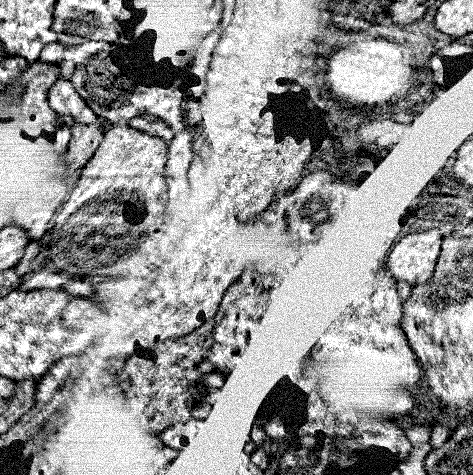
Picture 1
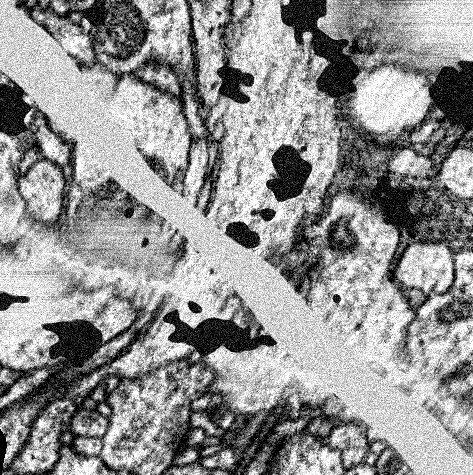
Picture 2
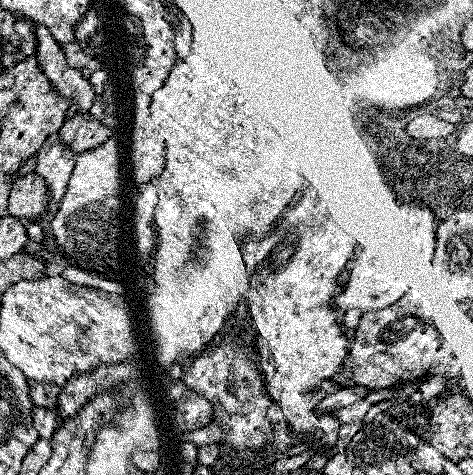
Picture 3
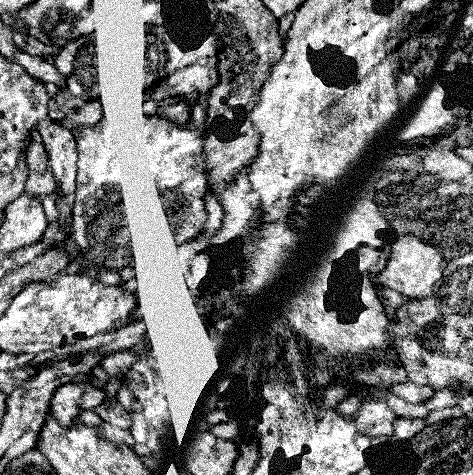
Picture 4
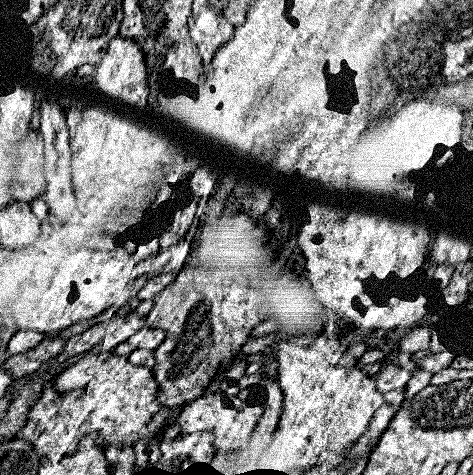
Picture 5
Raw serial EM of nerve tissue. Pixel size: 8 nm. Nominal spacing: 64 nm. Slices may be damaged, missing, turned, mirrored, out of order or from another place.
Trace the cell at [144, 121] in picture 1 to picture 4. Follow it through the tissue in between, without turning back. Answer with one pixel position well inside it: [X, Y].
[176, 109]

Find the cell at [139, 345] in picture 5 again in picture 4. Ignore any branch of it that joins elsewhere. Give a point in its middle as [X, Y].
[114, 415]

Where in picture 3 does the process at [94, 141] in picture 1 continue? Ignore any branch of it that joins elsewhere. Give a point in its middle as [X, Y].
[80, 132]

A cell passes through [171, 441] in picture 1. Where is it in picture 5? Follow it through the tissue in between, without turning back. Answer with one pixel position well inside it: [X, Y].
[232, 421]

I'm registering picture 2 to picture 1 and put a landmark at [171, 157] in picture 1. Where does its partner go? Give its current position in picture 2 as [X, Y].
[191, 129]

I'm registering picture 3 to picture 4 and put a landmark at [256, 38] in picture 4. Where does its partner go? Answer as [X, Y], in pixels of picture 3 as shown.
[149, 44]

